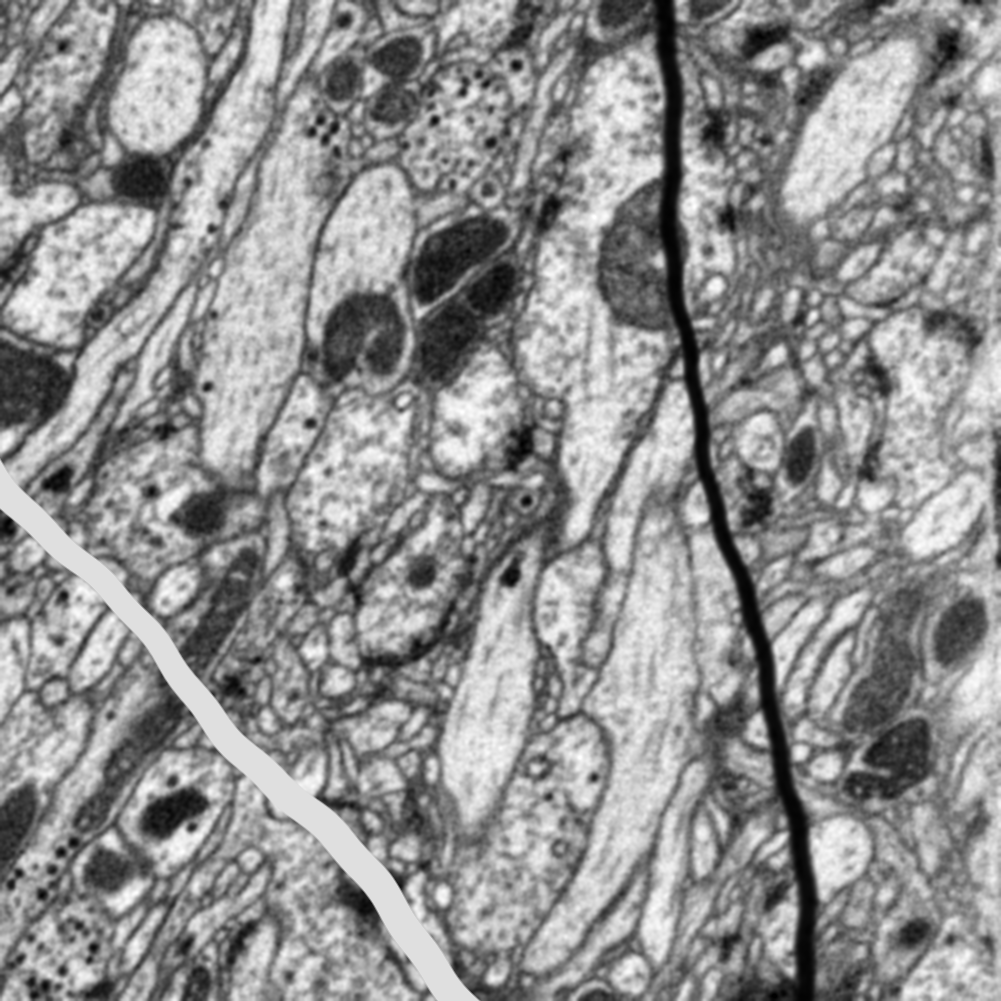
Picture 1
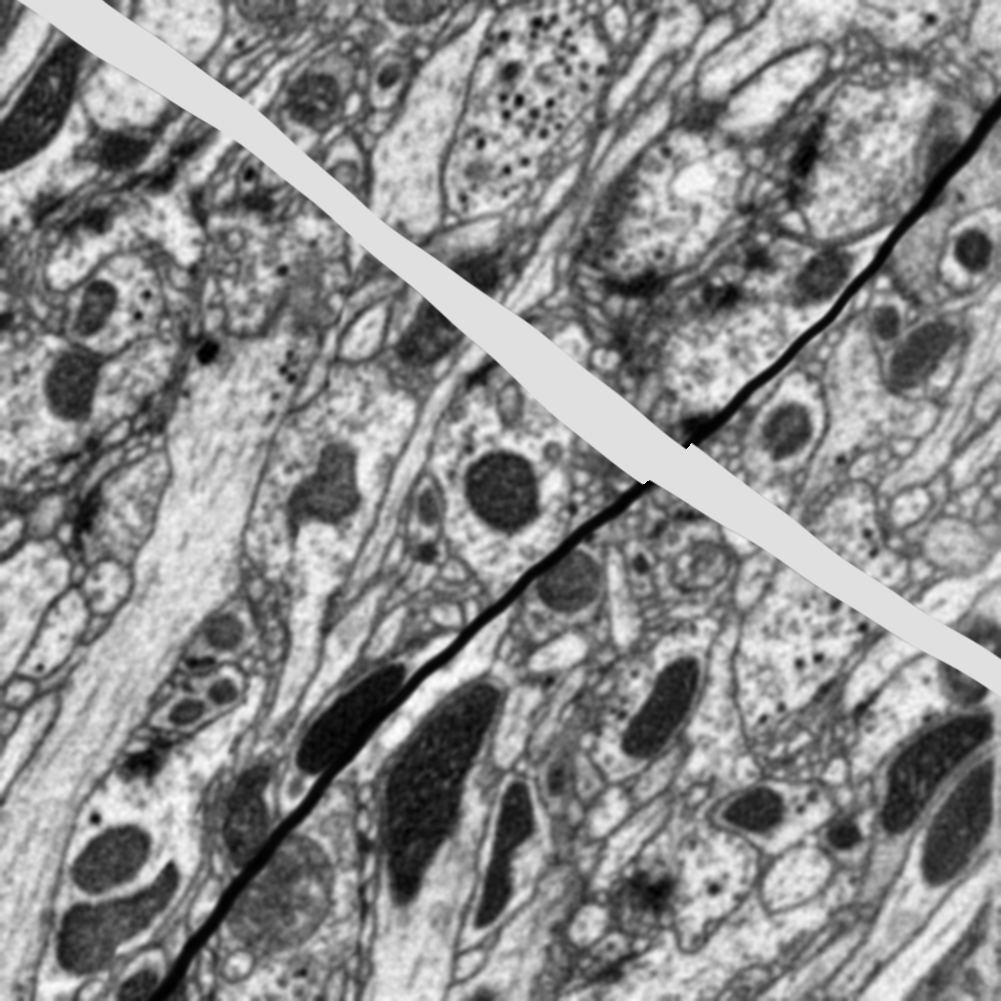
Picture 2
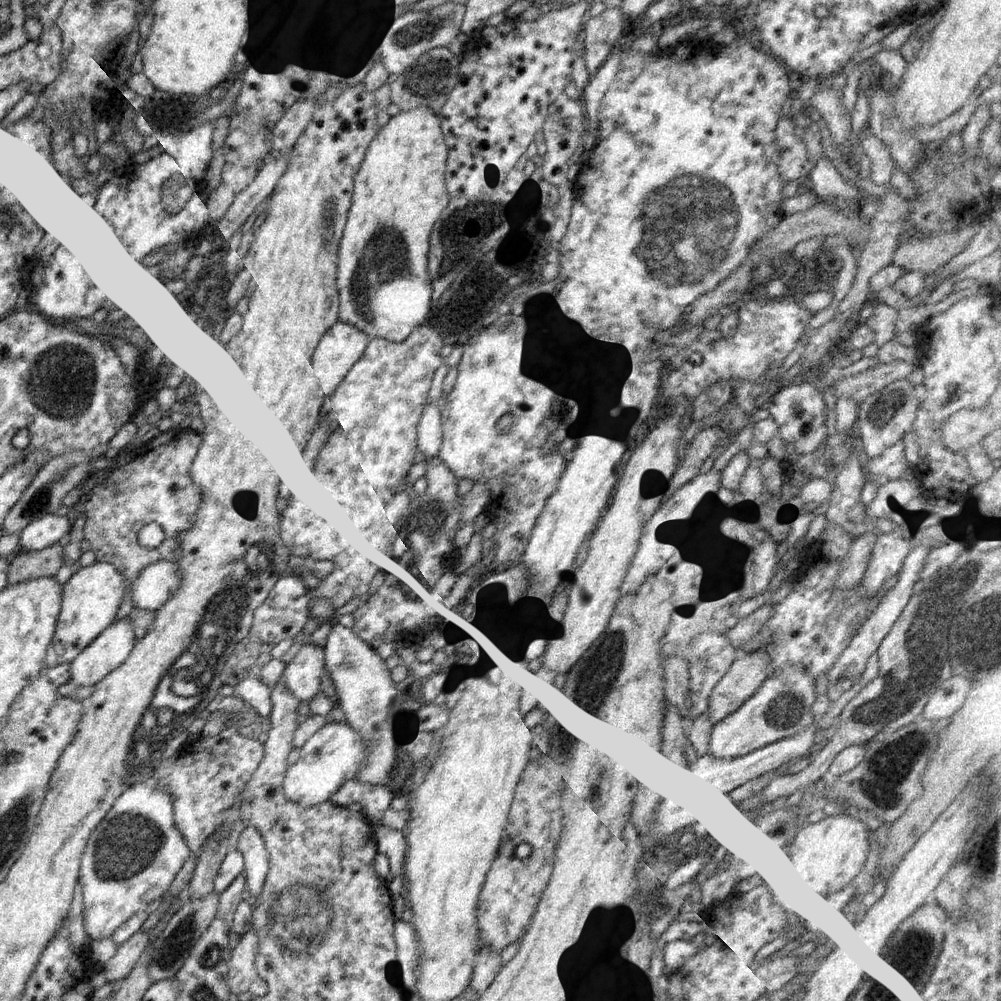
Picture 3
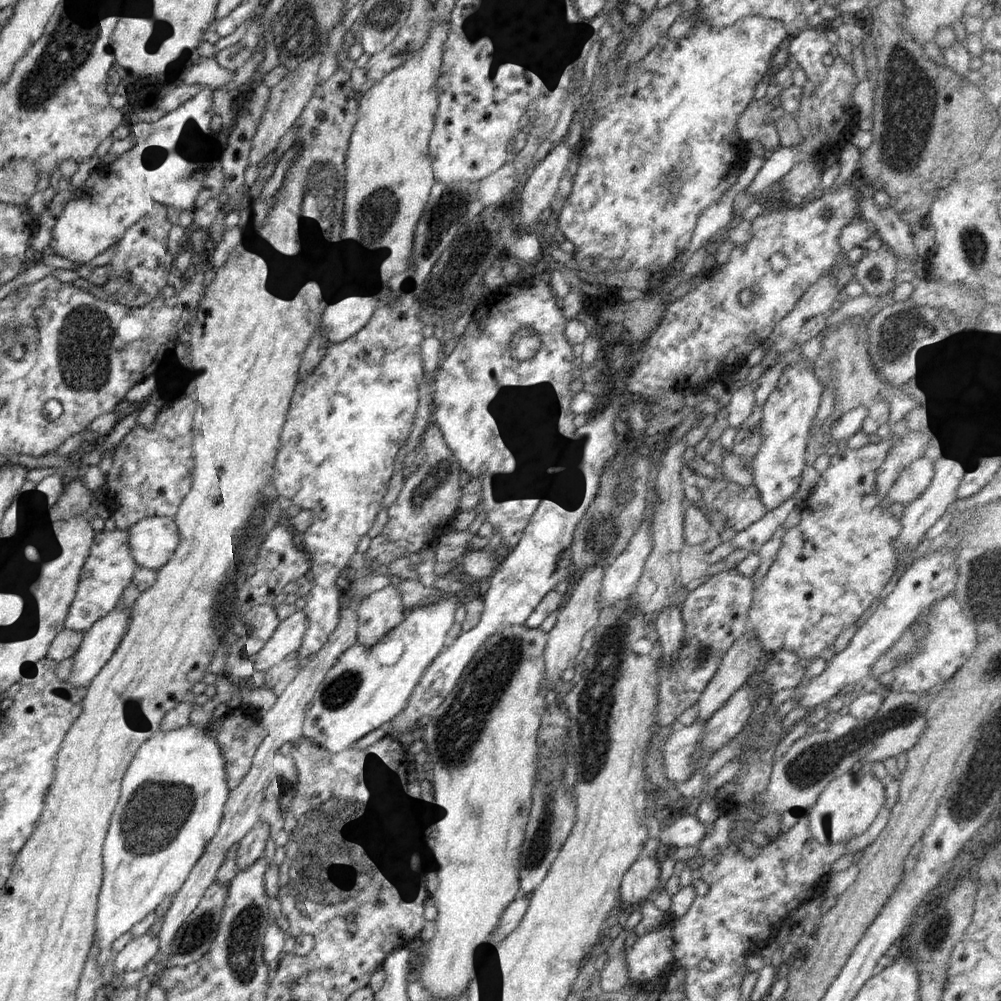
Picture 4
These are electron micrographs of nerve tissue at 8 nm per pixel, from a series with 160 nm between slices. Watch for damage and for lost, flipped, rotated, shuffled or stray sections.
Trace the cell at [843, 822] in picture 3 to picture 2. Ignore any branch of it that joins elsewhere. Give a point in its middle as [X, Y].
[792, 879]

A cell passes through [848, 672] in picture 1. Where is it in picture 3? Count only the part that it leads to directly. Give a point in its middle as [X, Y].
[848, 669]

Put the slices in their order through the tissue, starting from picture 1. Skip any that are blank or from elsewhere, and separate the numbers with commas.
1, 3, 4, 2

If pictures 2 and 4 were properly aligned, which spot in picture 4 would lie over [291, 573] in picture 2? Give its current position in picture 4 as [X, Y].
[304, 532]

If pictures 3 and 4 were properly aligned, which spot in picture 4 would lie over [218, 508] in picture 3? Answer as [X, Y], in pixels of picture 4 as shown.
[226, 445]

